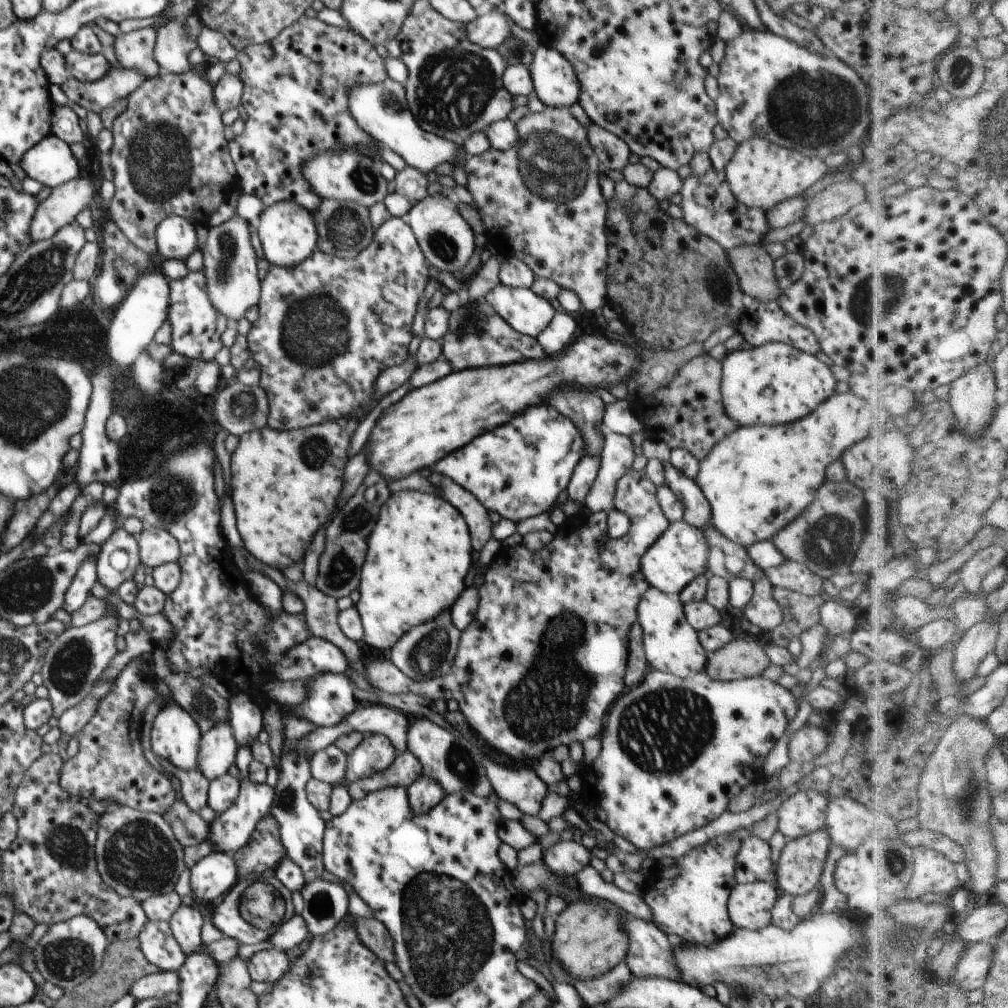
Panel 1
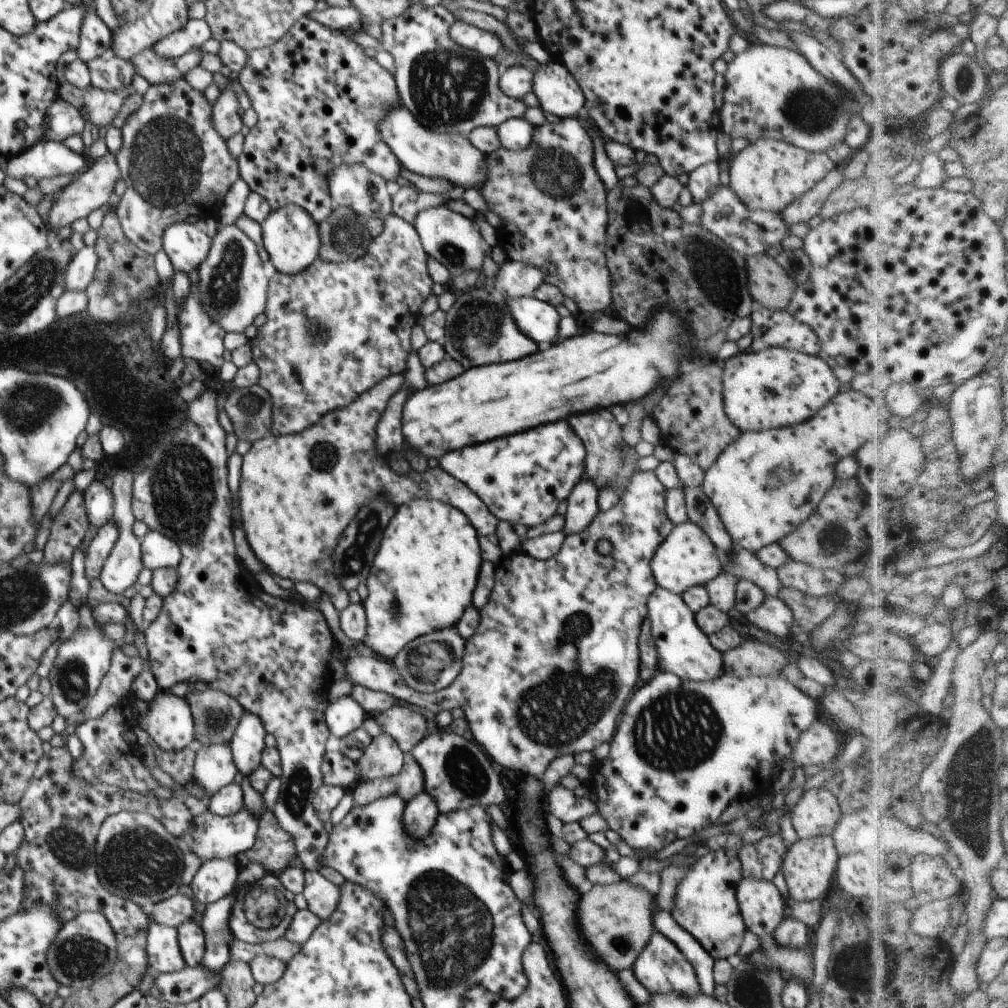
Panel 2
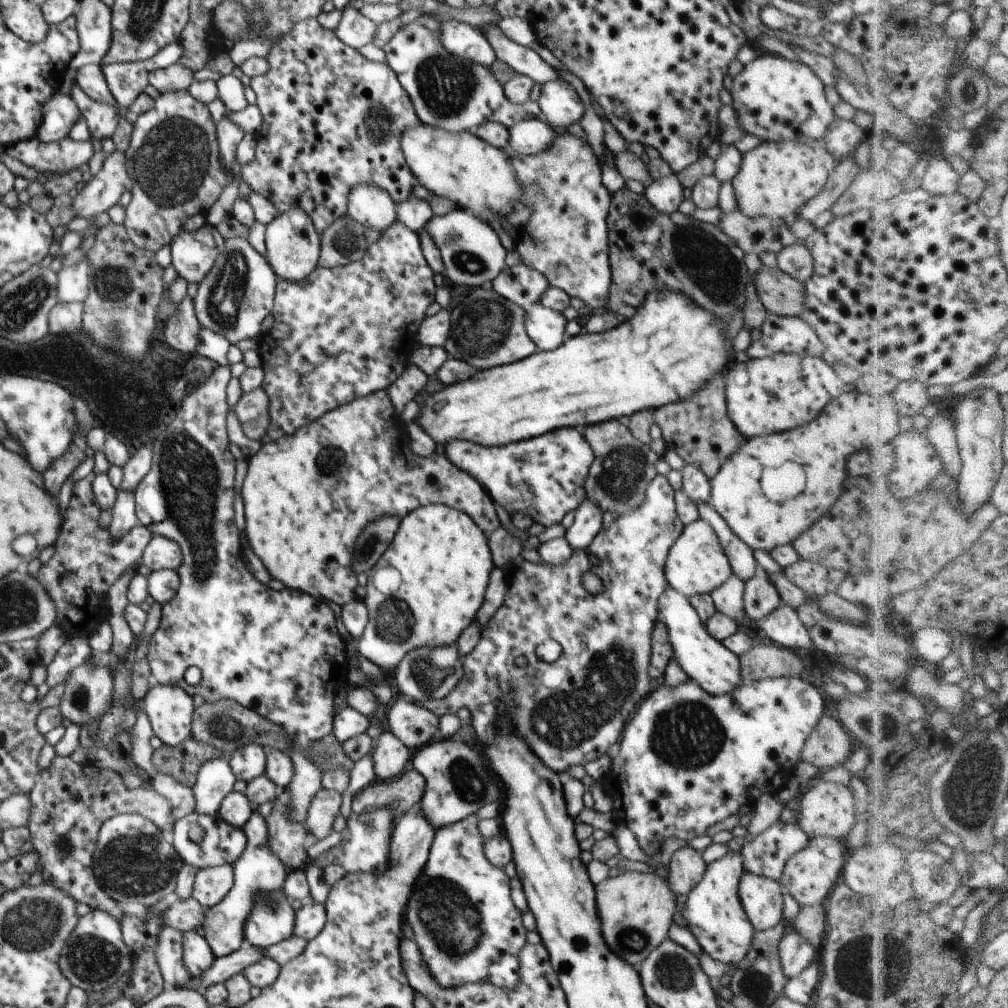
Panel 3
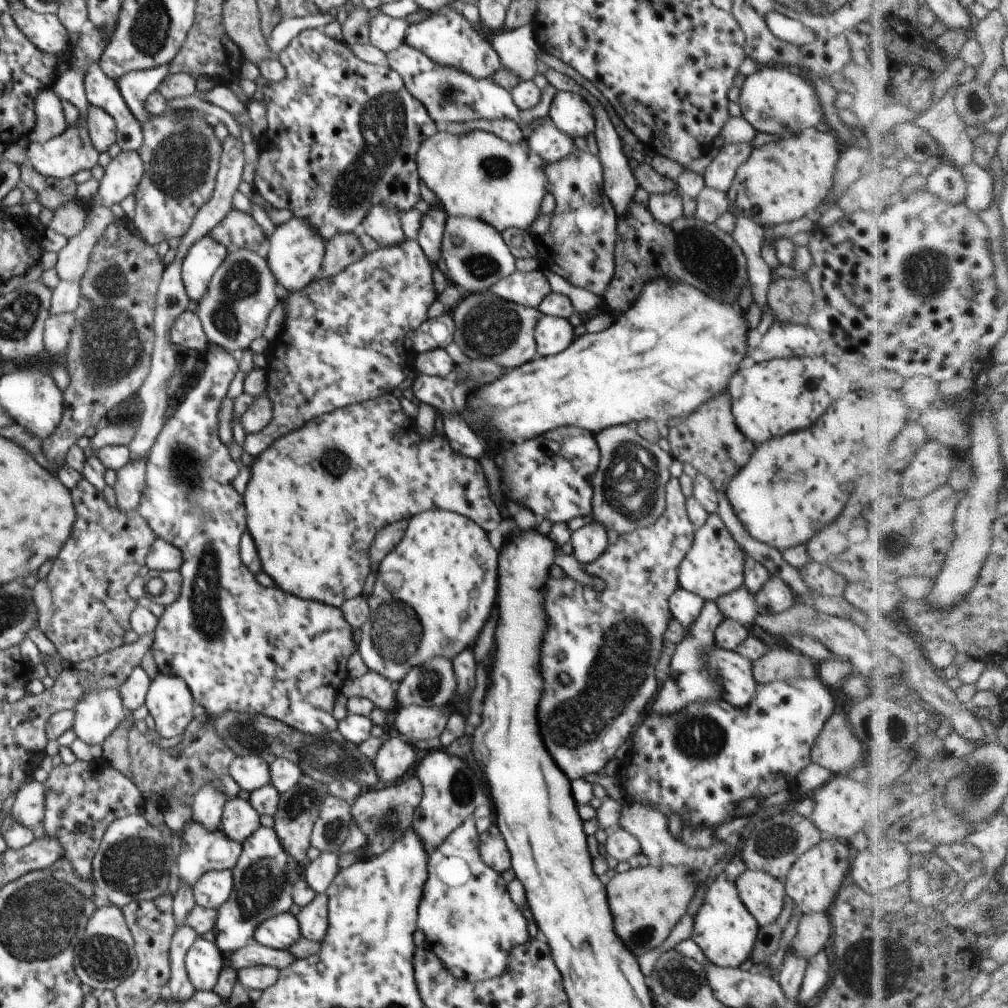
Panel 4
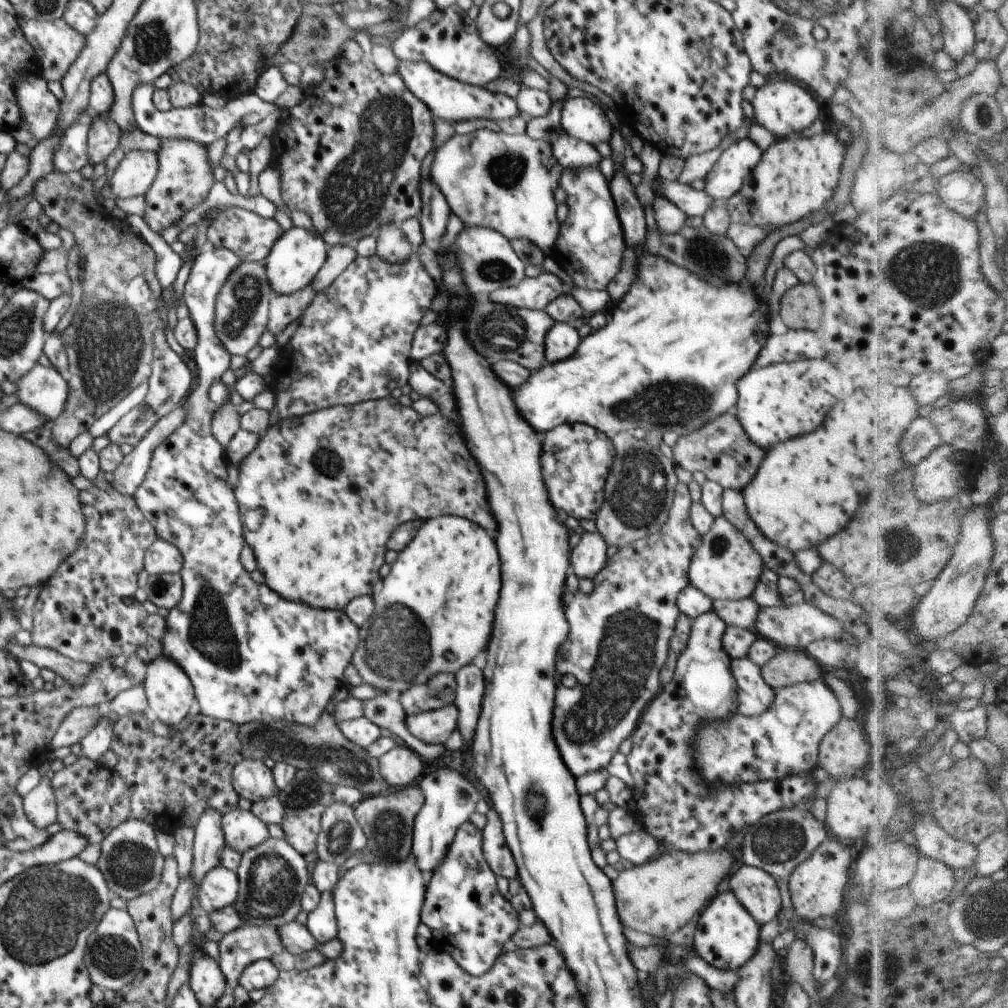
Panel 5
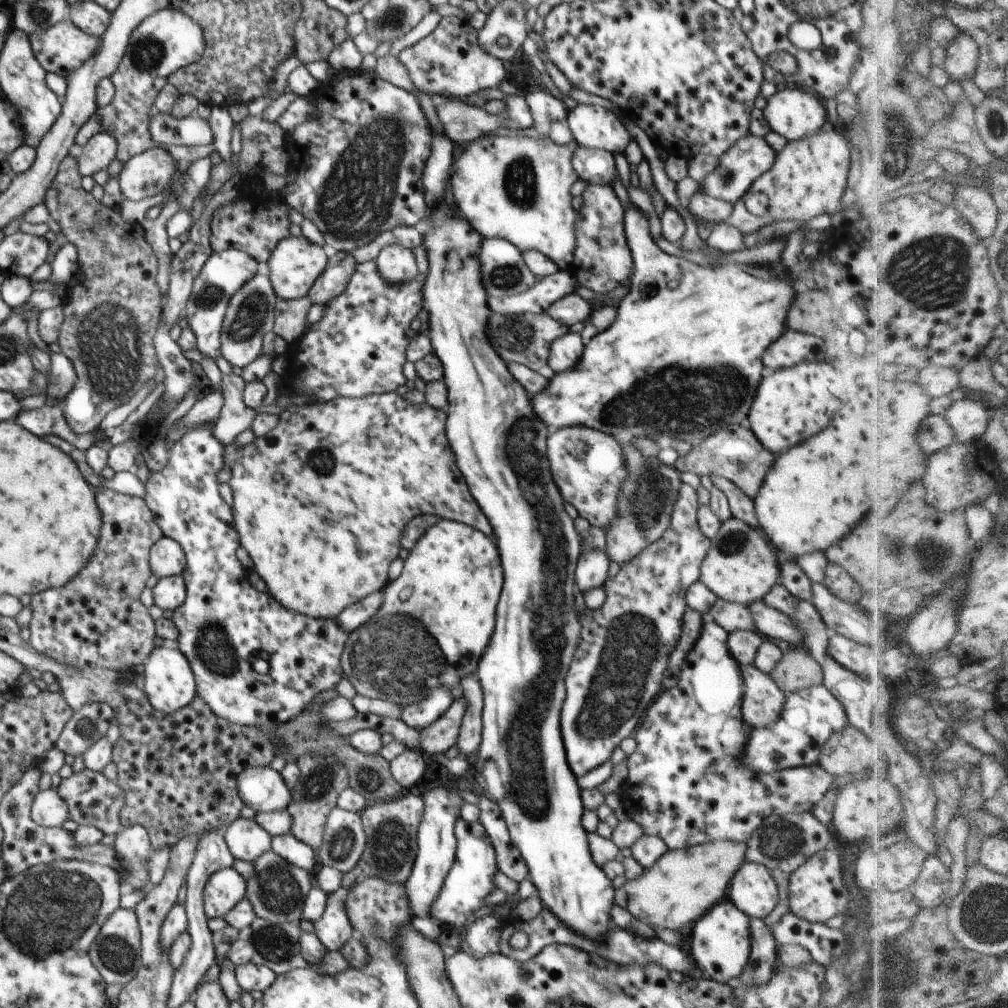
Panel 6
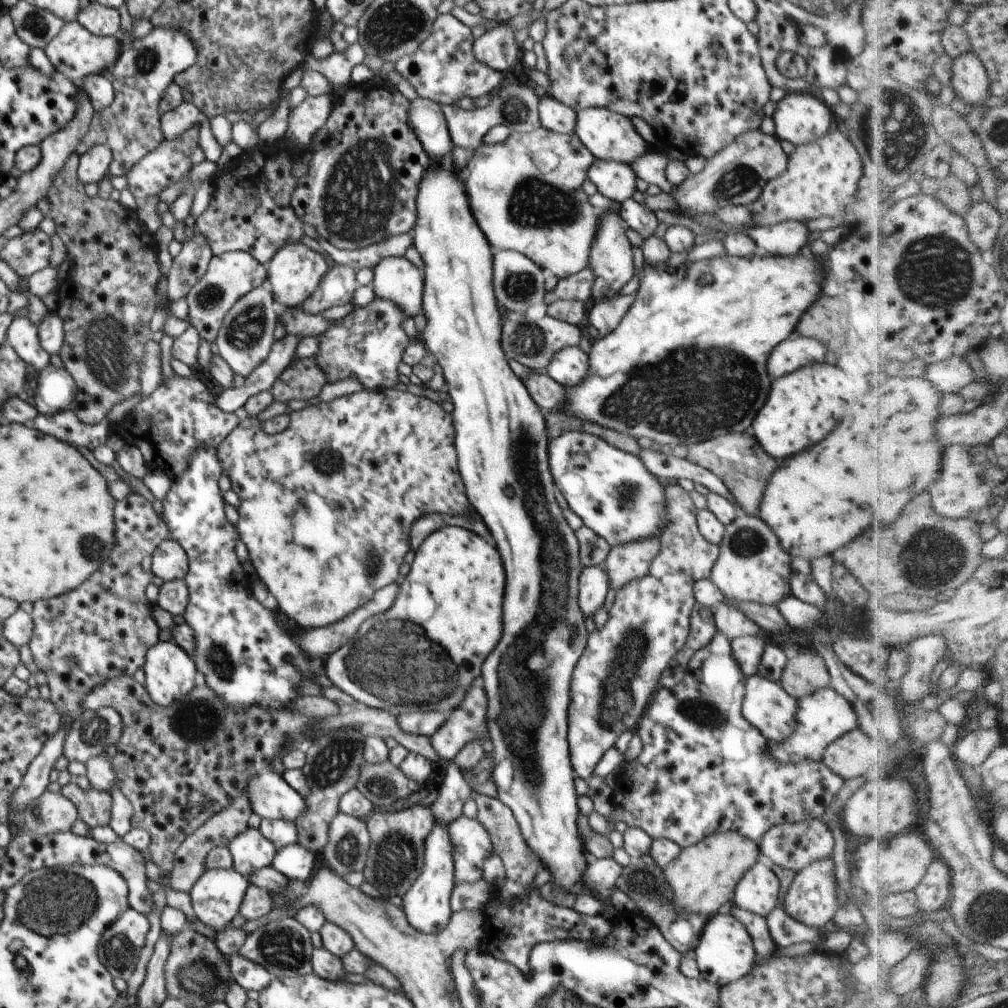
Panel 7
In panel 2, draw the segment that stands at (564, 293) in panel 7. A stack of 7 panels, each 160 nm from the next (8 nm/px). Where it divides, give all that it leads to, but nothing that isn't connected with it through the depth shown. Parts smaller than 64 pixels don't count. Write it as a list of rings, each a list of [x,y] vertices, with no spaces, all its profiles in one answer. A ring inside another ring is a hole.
[[[508,259],[495,277],[494,288],[506,299],[532,297],[534,291],[545,282],[546,274],[548,272],[544,268],[528,266]]]

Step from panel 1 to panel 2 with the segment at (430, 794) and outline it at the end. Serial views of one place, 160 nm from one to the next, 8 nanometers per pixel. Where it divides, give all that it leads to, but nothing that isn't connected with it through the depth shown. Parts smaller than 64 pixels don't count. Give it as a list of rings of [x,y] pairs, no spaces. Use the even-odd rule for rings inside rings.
[[[422,792],[405,805],[402,817],[404,830],[413,839],[426,838],[432,832],[438,815],[434,799]]]

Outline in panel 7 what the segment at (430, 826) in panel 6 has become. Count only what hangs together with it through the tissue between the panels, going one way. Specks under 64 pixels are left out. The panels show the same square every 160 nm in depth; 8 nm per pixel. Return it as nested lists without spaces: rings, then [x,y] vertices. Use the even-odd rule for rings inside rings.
[[[436,823],[432,832],[426,837],[424,849],[424,864],[420,876],[408,889],[403,897],[402,908],[407,921],[420,932],[436,934],[444,930],[451,919],[451,892],[456,885],[452,854],[452,843],[447,833],[447,826]]]

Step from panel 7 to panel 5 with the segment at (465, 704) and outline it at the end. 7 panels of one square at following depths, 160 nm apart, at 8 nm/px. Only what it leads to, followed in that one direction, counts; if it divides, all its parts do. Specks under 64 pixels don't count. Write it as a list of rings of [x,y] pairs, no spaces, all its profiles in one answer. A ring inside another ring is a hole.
[[[452,703],[441,709],[410,715],[406,724],[408,730],[422,742],[444,745],[452,732],[457,730],[458,717],[456,705]]]

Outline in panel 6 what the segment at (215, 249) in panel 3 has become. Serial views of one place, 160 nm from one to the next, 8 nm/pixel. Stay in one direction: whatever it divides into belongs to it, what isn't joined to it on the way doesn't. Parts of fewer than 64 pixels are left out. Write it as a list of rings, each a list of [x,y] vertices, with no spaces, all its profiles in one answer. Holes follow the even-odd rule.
[[[228,249],[219,253],[213,252],[198,273],[186,305],[186,318],[189,328],[196,335],[197,349],[204,356],[209,356],[215,361],[221,356],[221,326],[229,300],[246,282],[258,274],[258,263],[244,251]],[[201,426],[199,429],[194,429],[187,432],[181,439],[178,439],[170,449],[168,449],[168,463],[161,472],[151,471],[148,480],[144,483],[147,490],[146,504],[154,515],[156,524],[162,529],[164,537],[170,537],[180,544],[184,549],[184,554],[187,560],[186,568],[183,572],[183,579],[186,587],[186,598],[173,612],[173,621],[179,630],[179,637],[175,643],[175,647],[180,649],[180,652],[188,659],[191,669],[195,676],[197,686],[197,694],[200,695],[206,704],[212,709],[216,716],[225,718],[230,723],[244,725],[247,727],[259,726],[263,728],[272,728],[287,723],[296,718],[300,713],[308,710],[312,706],[312,701],[323,690],[334,689],[338,682],[344,677],[341,667],[341,654],[344,650],[348,633],[345,633],[335,619],[315,619],[309,616],[304,616],[287,608],[284,608],[274,597],[269,593],[260,592],[251,586],[247,580],[245,568],[236,556],[236,550],[241,546],[239,534],[234,526],[233,510],[220,497],[218,493],[218,473],[225,467],[223,459],[223,444],[213,435],[212,430]]]

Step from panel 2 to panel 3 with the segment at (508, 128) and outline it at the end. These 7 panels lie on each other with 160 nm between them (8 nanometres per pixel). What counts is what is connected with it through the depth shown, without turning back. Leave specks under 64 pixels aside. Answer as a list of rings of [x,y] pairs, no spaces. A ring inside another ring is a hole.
[[[528,119],[509,128],[510,152],[532,156],[546,152],[556,138],[554,128],[540,119]]]

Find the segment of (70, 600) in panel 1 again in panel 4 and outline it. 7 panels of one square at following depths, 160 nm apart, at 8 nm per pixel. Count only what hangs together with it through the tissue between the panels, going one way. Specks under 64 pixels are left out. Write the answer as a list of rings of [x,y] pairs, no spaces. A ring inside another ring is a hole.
[[[130,459],[116,471],[113,486],[117,506],[122,510],[131,511],[137,508],[145,487],[146,461]]]

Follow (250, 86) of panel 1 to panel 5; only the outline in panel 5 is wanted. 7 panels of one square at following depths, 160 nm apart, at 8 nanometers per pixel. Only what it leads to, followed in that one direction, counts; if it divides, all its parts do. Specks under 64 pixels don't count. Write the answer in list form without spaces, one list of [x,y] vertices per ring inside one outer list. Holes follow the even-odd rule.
[[[342,56],[337,57],[336,59],[332,61],[328,61],[327,63],[322,63],[325,67],[325,78],[323,81],[320,82],[320,84],[317,86],[317,88],[312,88],[312,92],[304,97],[301,100],[300,104],[297,104],[293,108],[289,108],[285,111],[285,114],[282,116],[282,119],[280,121],[279,127],[274,131],[274,134],[271,136],[272,144],[273,144],[273,158],[274,162],[273,164],[278,166],[279,171],[281,172],[281,195],[282,200],[284,201],[284,204],[288,207],[288,210],[291,211],[302,211],[308,214],[313,222],[313,228],[314,231],[317,232],[323,239],[326,244],[330,244],[330,246],[334,245],[351,245],[354,246],[354,243],[356,241],[359,241],[361,238],[364,238],[365,236],[374,236],[377,237],[379,235],[379,228],[382,225],[387,225],[388,223],[393,224],[399,224],[402,221],[414,218],[419,216],[421,213],[421,192],[420,192],[420,185],[421,185],[421,176],[420,176],[420,168],[422,168],[422,160],[432,152],[432,149],[434,148],[434,137],[435,137],[435,130],[433,125],[433,114],[431,113],[431,110],[422,102],[419,98],[416,98],[414,94],[412,94],[412,91],[404,84],[404,81],[402,80],[402,77],[396,73],[394,75],[385,75],[382,74],[378,68],[376,68],[376,65],[369,59],[365,58],[361,61],[358,61],[357,63],[349,63],[346,59],[344,59]]]

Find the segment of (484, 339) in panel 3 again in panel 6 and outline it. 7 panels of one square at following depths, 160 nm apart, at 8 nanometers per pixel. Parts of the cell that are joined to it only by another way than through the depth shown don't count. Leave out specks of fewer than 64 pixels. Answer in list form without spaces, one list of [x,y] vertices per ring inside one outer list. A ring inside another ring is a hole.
[[[524,313],[523,315],[492,314],[488,322],[488,338],[494,350],[507,363],[522,363],[533,371],[551,379],[555,372],[550,368],[548,357],[551,344],[569,332],[569,327],[554,320],[546,313]]]

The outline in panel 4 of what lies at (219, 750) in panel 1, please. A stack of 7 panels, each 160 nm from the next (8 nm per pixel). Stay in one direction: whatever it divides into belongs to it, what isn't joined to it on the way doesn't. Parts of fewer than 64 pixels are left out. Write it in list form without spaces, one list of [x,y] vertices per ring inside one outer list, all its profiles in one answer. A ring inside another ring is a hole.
[[[204,785],[194,795],[193,803],[191,804],[191,821],[201,824],[209,831],[220,830],[223,806],[227,800],[228,799],[225,798],[225,794],[219,790],[217,785]]]

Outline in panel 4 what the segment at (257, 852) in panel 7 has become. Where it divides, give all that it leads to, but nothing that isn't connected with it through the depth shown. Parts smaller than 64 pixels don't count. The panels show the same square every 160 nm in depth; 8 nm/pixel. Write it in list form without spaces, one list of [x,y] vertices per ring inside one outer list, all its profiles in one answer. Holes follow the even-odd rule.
[[[234,797],[223,806],[220,830],[242,844],[261,825],[260,815],[248,800]]]

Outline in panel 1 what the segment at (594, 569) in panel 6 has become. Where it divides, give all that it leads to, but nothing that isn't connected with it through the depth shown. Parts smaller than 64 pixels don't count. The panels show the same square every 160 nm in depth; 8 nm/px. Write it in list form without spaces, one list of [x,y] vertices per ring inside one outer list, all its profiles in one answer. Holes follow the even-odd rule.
[[[586,454],[580,459],[580,462],[574,469],[566,492],[568,492],[570,499],[575,500],[583,506],[581,508],[584,508],[584,502],[590,492],[599,468],[599,458]]]

